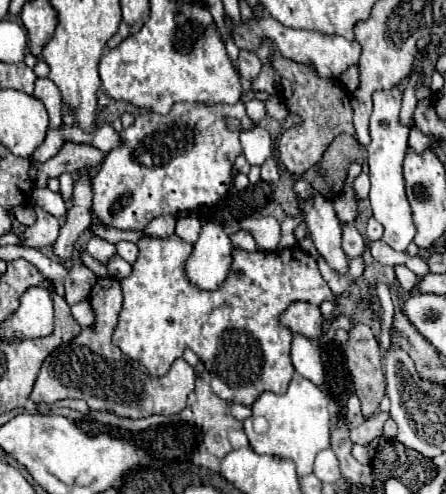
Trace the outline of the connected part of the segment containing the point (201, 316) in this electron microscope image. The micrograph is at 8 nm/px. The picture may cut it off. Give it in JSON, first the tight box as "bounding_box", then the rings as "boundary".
{"bounding_box":[113,236,337,406],"boundary":[[[177,236],[167,240],[157,238],[141,238],[139,240],[139,258],[133,264],[133,272],[129,278],[121,280],[123,288],[123,308],[119,312],[119,324],[113,334],[113,342],[125,352],[129,358],[141,362],[151,376],[163,376],[169,372],[171,364],[183,356],[187,348],[191,348],[199,360],[205,364],[211,374],[213,392],[227,400],[243,406],[251,406],[259,394],[271,390],[275,394],[287,392],[287,386],[295,374],[289,348],[291,348],[291,332],[279,324],[281,312],[293,302],[311,302],[321,304],[325,300],[335,300],[337,296],[331,292],[327,282],[321,278],[317,262],[305,254],[301,248],[287,248],[281,252],[247,252],[237,250],[233,254],[233,266],[229,278],[215,292],[205,292],[195,288],[183,272],[183,264],[189,258],[193,246],[183,242]]]}

